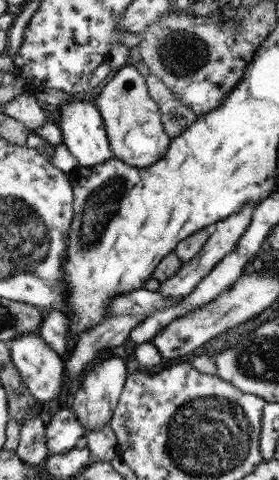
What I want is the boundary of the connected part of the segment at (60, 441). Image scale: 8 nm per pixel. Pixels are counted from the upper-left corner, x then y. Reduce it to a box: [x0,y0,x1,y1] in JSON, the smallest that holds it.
[45,404,85,454]

